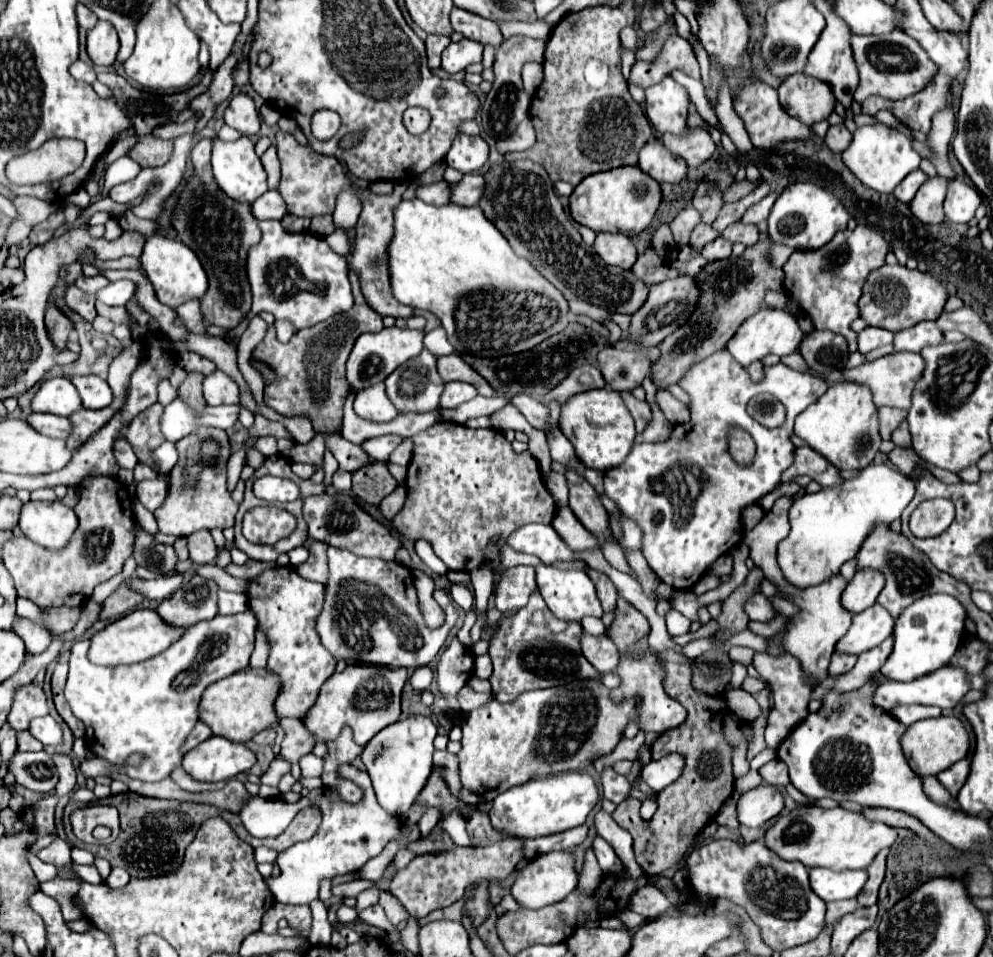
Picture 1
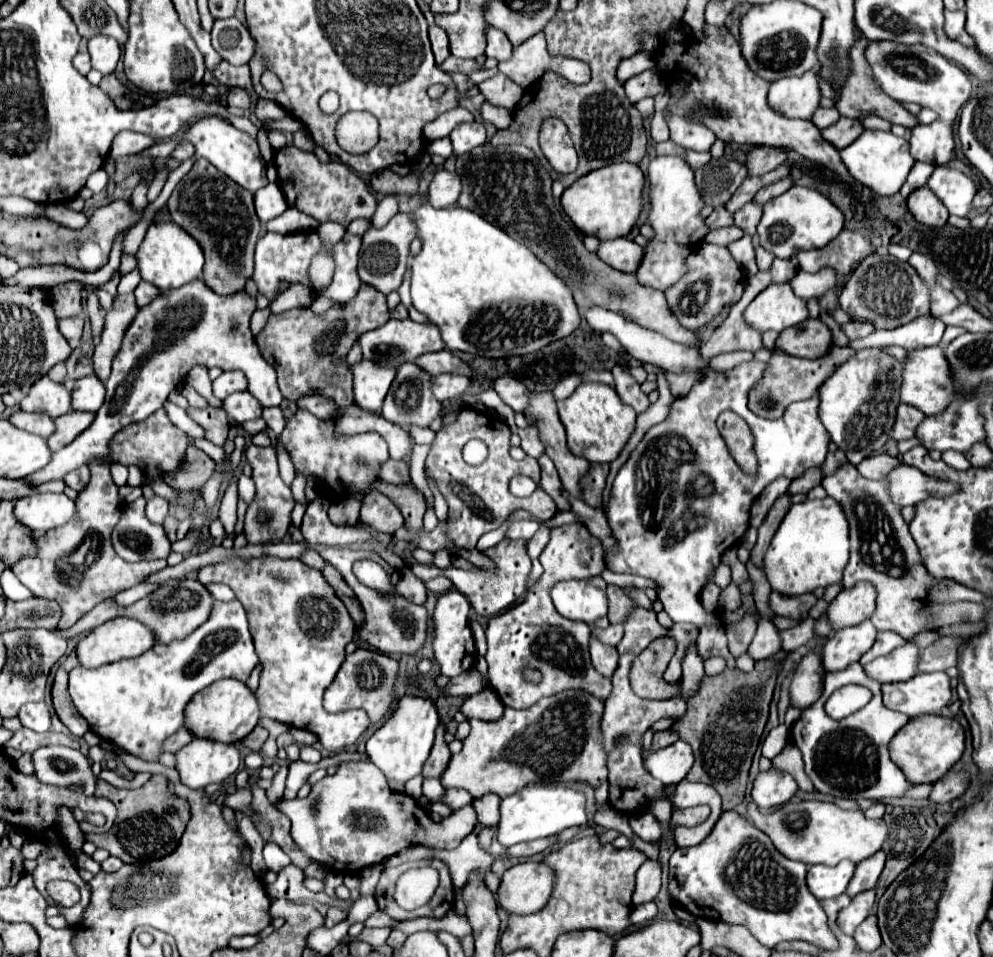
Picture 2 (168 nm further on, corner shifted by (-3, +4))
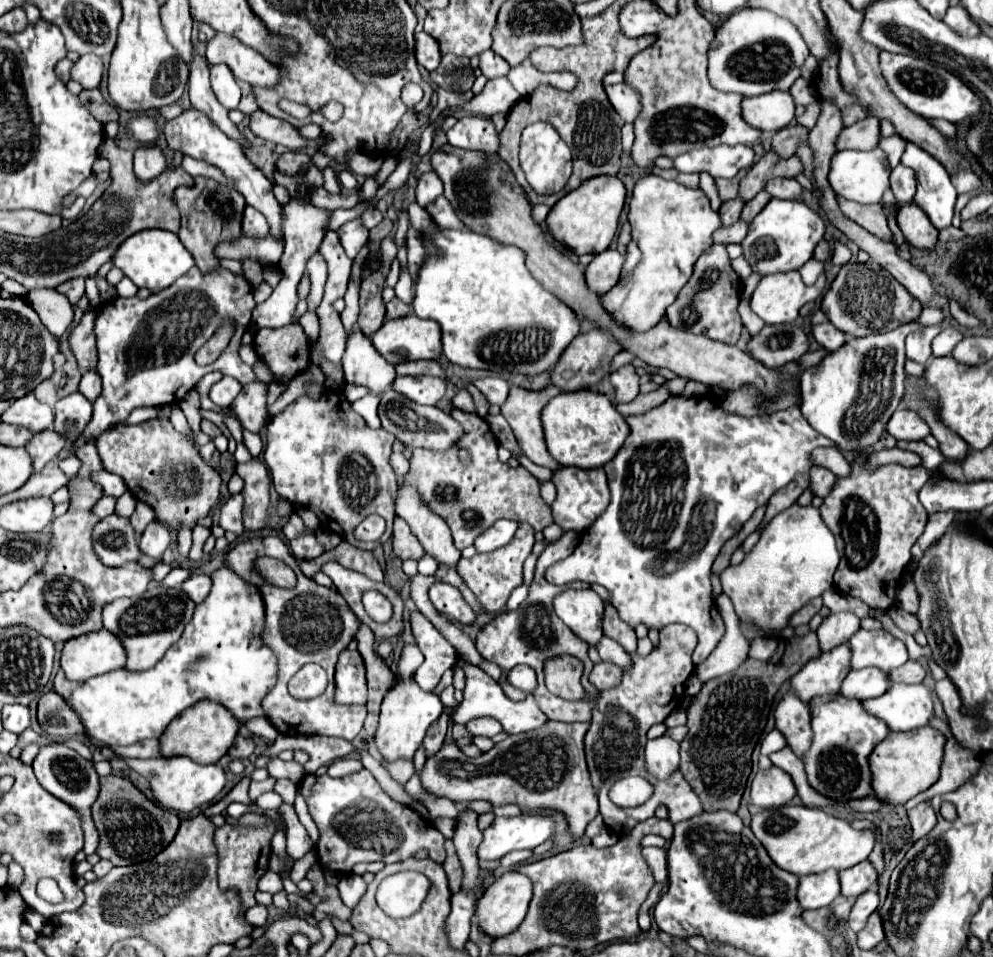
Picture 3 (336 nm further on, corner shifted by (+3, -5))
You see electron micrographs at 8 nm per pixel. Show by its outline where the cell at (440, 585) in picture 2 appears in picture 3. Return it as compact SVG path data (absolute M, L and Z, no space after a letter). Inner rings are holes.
M435 582L429 588L429 600L433 602L435 610L439 614L451 616L457 622L465 624L465 626L473 626L475 624L475 614L471 610L471 606L463 600L461 592L451 586L451 584L443 584L443 582Z

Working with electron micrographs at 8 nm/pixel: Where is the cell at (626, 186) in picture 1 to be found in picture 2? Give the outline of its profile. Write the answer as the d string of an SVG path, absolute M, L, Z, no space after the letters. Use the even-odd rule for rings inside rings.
M615 163L587 173L571 187L567 187L561 195L561 205L575 223L575 227L581 229L585 235L593 233L599 239L625 237L639 221L643 209L643 187L645 177L639 165Z

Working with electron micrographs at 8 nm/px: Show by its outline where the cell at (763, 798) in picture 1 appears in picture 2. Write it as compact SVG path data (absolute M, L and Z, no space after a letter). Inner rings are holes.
M769 769L755 777L751 797L759 809L771 809L787 803L797 791L797 783L791 775Z

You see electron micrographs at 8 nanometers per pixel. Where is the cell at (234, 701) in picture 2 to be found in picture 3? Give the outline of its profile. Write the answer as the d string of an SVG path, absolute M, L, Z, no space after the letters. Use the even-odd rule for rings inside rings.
M197 702L197 706L191 706L183 714L179 714L161 734L161 756L173 758L173 756L187 756L197 764L215 764L221 756L227 754L229 746L233 744L233 738L239 730L237 720L229 710L225 710L217 702Z

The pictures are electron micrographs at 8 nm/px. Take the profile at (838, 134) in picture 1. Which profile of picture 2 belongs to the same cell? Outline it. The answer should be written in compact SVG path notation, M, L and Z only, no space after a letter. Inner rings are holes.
M841 117L837 123L833 123L831 127L823 129L823 139L827 139L835 149L843 149L847 145L851 145L861 133L861 121L859 119L849 119L849 117Z

